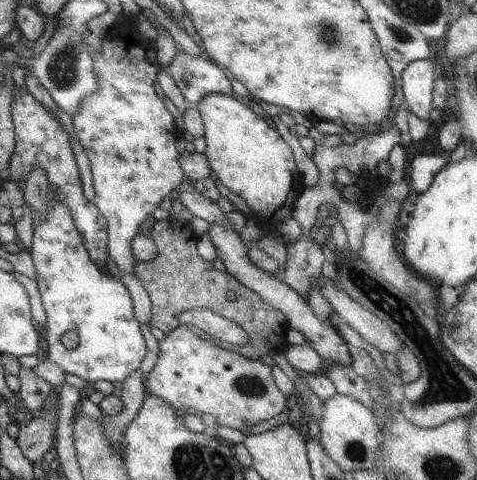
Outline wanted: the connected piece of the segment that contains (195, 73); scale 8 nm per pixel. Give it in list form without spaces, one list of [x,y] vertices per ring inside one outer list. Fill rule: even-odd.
[[[185,51],[176,53],[165,71],[175,80],[189,106],[196,106],[211,93],[237,96],[235,91],[231,91],[231,81],[225,77],[225,73],[201,56]]]

